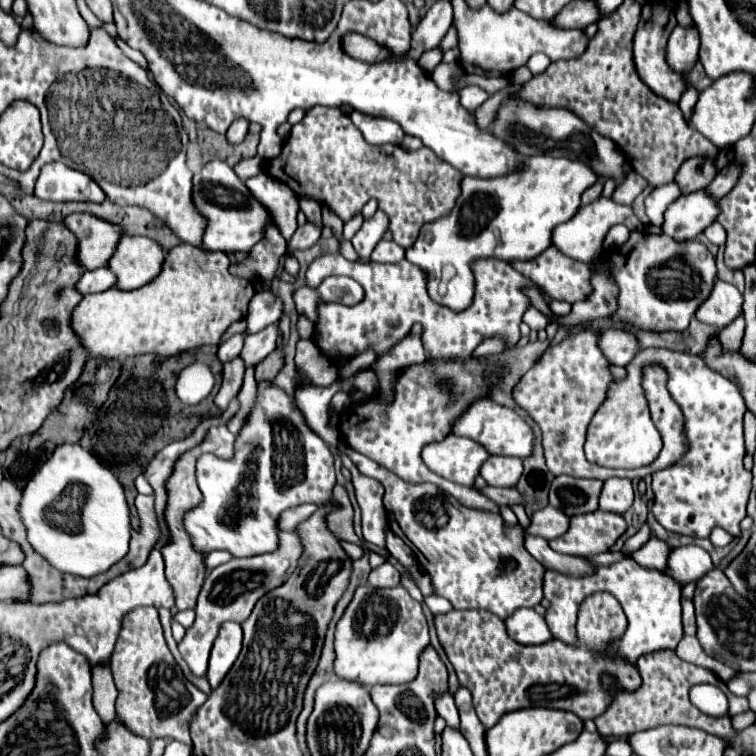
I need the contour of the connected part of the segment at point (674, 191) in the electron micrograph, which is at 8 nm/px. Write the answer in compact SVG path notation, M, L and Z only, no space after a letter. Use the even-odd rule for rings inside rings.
M675 181L671 183L665 183L665 185L659 185L655 187L647 197L645 197L645 211L647 211L647 217L653 225L661 227L663 225L663 215L667 211L667 207L679 199L683 193L681 189L677 187Z

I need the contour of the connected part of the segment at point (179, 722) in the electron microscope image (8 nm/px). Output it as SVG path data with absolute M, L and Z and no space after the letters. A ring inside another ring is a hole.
M137 607L123 617L123 627L111 655L111 671L121 689L116 714L131 733L143 739L167 737L191 745L189 715L207 701L207 695L189 683L175 663L155 607Z

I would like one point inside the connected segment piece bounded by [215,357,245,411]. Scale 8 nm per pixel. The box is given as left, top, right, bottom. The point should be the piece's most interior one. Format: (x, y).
(233, 371)

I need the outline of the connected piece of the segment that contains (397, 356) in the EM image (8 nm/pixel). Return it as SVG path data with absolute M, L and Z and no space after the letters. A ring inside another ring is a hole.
M415 323L407 337L403 337L397 345L393 345L387 353L383 353L371 365L379 379L379 391L387 401L393 397L395 371L399 371L401 367L405 367L409 363L419 363L419 361L427 359L423 343L421 343L421 333L423 333L423 327L419 323Z

